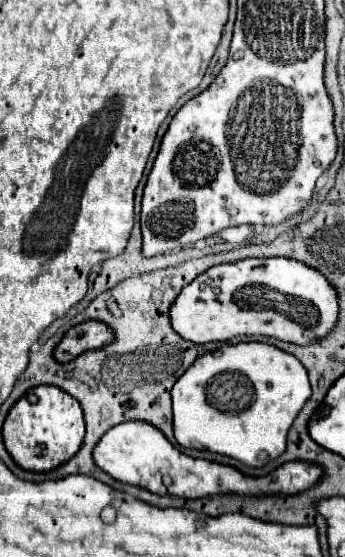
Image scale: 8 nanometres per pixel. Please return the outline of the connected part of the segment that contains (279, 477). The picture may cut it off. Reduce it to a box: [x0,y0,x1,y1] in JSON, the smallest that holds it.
[93,421,323,499]

